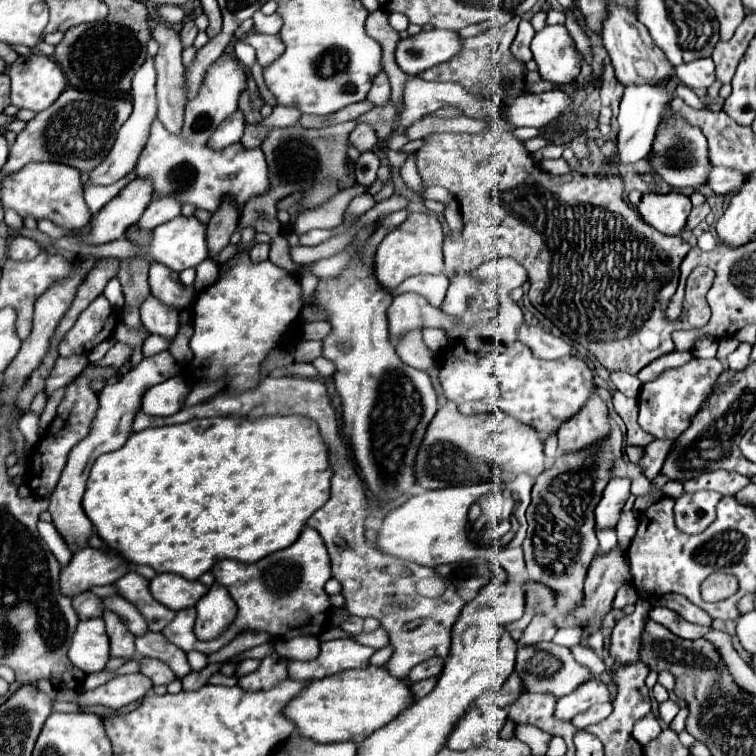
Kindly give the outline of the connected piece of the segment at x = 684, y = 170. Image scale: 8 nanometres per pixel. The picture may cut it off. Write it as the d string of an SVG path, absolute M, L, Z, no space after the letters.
M672 105L666 107L666 111L660 119L648 163L660 175L660 179L664 183L668 183L670 187L676 187L676 189L704 187L708 183L708 173L712 167L712 163L708 159L708 141L706 141L702 129L698 129L696 125L690 125L684 119L684 115L680 111L676 111Z

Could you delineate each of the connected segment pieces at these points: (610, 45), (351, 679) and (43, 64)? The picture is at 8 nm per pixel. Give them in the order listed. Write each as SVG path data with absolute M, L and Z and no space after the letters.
M610 7L602 37L604 37L604 47L616 71L616 79L624 87L642 85L642 83L662 83L662 81L670 81L676 75L674 67L670 65L670 61L666 61L664 53L650 41L648 29L628 9Z
M368 665L364 669L348 669L346 673L338 673L334 677L324 679L312 679L296 697L290 699L290 703L284 707L284 717L294 723L294 735L308 733L302 737L308 737L312 741L320 743L340 743L340 741L354 741L362 743L368 735L372 735L376 729L390 723L400 711L404 711L412 703L412 693L404 681L398 681L396 677L390 677L384 667Z
M34 53L30 57L18 57L10 65L8 75L12 79L12 105L34 113L48 109L66 89L62 69L46 55Z

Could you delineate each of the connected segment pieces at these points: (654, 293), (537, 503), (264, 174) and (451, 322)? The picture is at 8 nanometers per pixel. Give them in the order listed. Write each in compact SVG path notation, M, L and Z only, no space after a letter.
M490 117L490 129L488 131L482 131L482 133L476 133L476 135L468 135L468 133L430 135L430 137L426 137L426 143L416 151L416 165L418 165L424 187L432 187L432 185L446 187L446 189L450 189L450 193L460 203L460 213L462 213L462 221L464 221L462 235L464 235L464 241L466 241L466 249L464 249L464 255L462 255L464 269L476 269L482 263L486 263L490 259L498 259L498 257L516 259L528 271L528 281L530 281L528 297L540 313L544 313L566 337L570 337L572 341L586 347L608 371L610 369L626 369L626 371L636 375L650 361L658 359L660 355L674 351L674 343L672 343L672 337L670 337L674 327L666 319L666 309L670 305L672 295L676 293L678 275L680 275L678 267L682 263L682 257L686 257L686 253L690 251L690 245L682 237L662 235L660 231L656 231L650 225L646 225L644 221L640 221L640 217L620 197L622 195L622 181L620 181L618 175L600 175L600 177L588 175L586 177L586 175L580 175L580 173L568 173L568 175L562 175L562 177L552 177L548 173L542 173L538 169L538 165L532 161L530 153L524 151L522 143L512 137L512 129L514 127L506 125L502 121L502 117Z
M614 421L612 429L614 433L606 445L598 445L598 449L588 449L574 457L556 459L556 463L536 479L532 503L526 511L528 535L522 549L530 581L552 589L556 609L564 617L570 617L582 605L586 571L598 551L594 509L610 481L610 465L614 465L614 457L618 457L622 445L622 433Z
M222 55L206 73L206 81L194 101L186 105L184 127L180 133L170 133L156 119L150 129L150 139L140 153L136 173L142 179L152 181L152 201L174 195L182 205L190 203L196 209L204 209L214 213L226 197L236 201L238 211L256 197L264 195L270 189L268 181L268 163L264 159L262 149L244 149L242 145L230 145L226 149L214 151L208 147L208 139L214 129L238 109L238 95L246 87L246 71L244 67L230 55Z
M416 293L396 295L386 315L388 315L388 329L392 343L398 343L398 339L412 329L440 327L450 331L458 325L454 317L448 317L444 311L434 309L424 297Z

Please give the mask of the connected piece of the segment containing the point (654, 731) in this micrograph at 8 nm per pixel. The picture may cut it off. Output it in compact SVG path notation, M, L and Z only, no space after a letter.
M650 713L646 715L646 719L642 719L640 723L636 723L636 727L633 728L632 737L642 745L646 747L652 739L656 739L660 735L662 727L660 727L660 721Z

